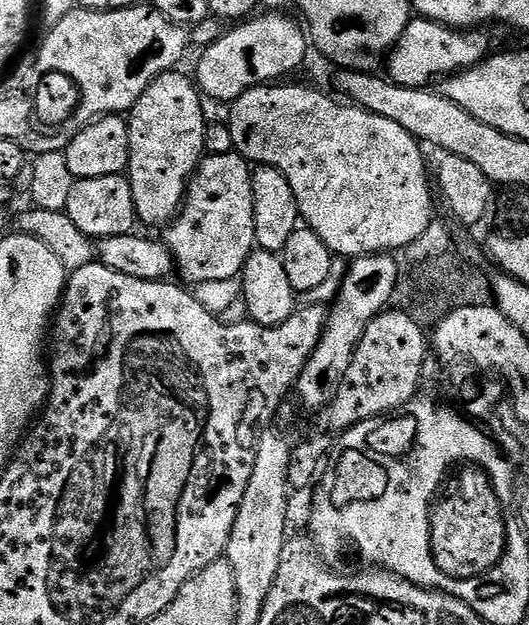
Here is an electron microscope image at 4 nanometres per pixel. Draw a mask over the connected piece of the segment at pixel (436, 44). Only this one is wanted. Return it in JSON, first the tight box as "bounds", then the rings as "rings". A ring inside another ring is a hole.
{"bounds":[388,18,491,88],"rings":[[[425,18],[411,19],[396,46],[388,53],[389,79],[405,88],[425,88],[433,85],[434,79],[437,81],[464,72],[491,55],[490,36],[486,32],[489,31],[450,28],[447,24],[437,24],[435,20]]]}

